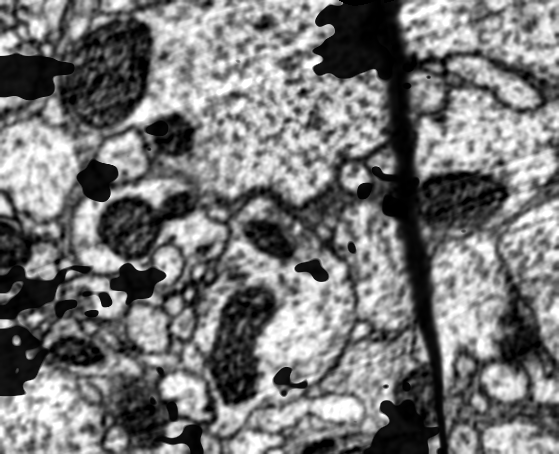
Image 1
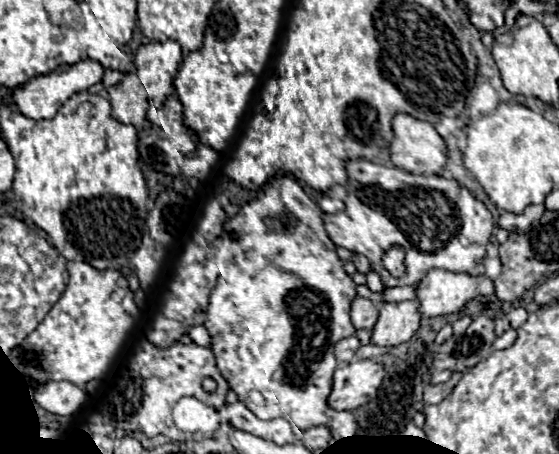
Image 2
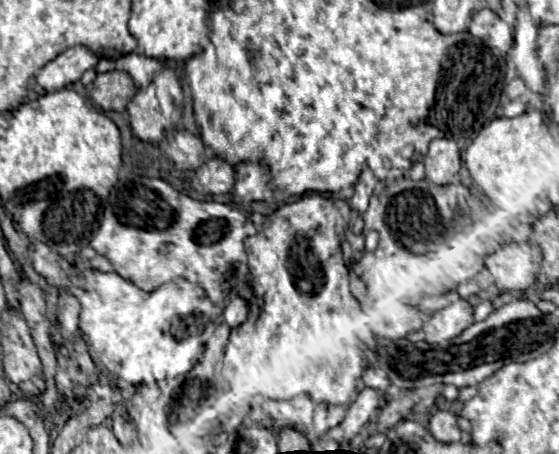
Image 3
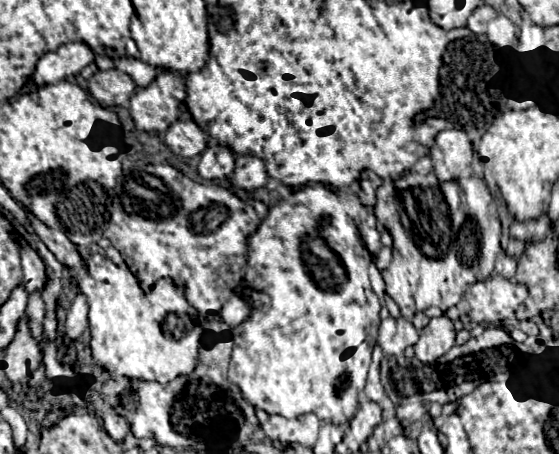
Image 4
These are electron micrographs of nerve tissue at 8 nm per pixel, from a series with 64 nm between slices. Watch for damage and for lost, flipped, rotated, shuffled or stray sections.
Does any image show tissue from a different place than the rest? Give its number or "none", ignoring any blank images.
none

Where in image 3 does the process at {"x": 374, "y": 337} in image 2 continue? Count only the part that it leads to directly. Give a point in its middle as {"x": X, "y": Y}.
{"x": 447, "y": 325}

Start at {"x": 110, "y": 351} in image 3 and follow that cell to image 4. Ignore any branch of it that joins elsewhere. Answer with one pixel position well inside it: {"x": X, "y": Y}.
{"x": 154, "y": 335}

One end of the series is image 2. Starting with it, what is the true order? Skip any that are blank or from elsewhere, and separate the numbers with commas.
2, 1, 4, 3

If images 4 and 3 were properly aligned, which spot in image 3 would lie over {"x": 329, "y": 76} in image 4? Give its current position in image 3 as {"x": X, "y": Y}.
{"x": 328, "y": 79}

